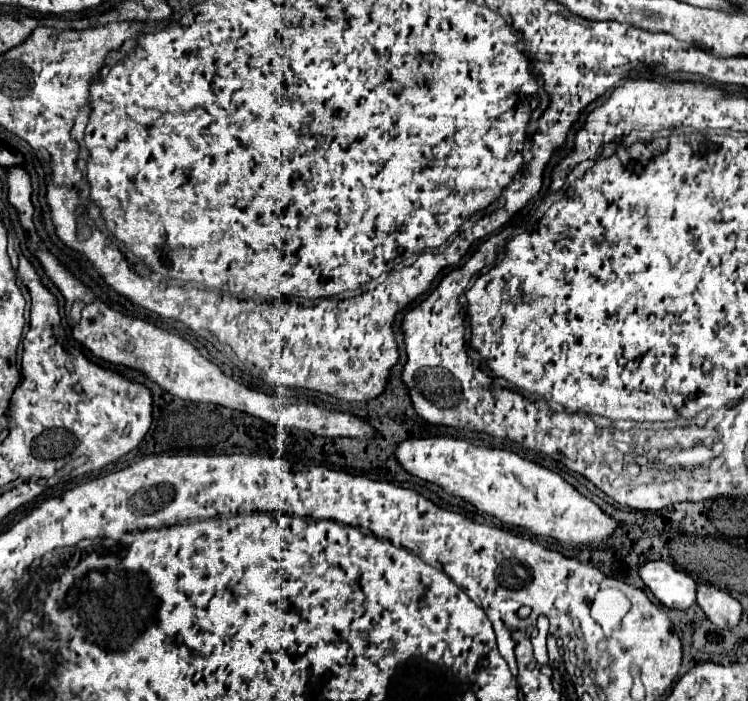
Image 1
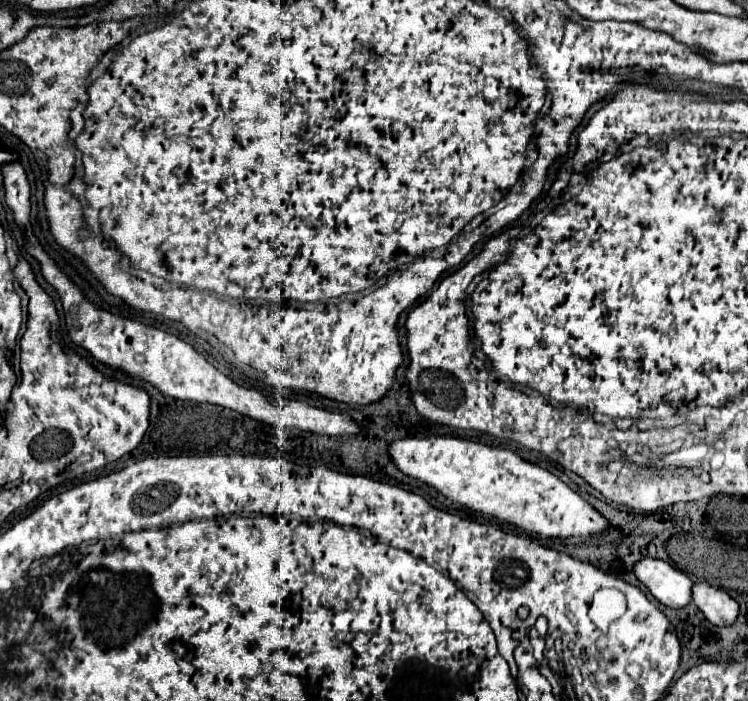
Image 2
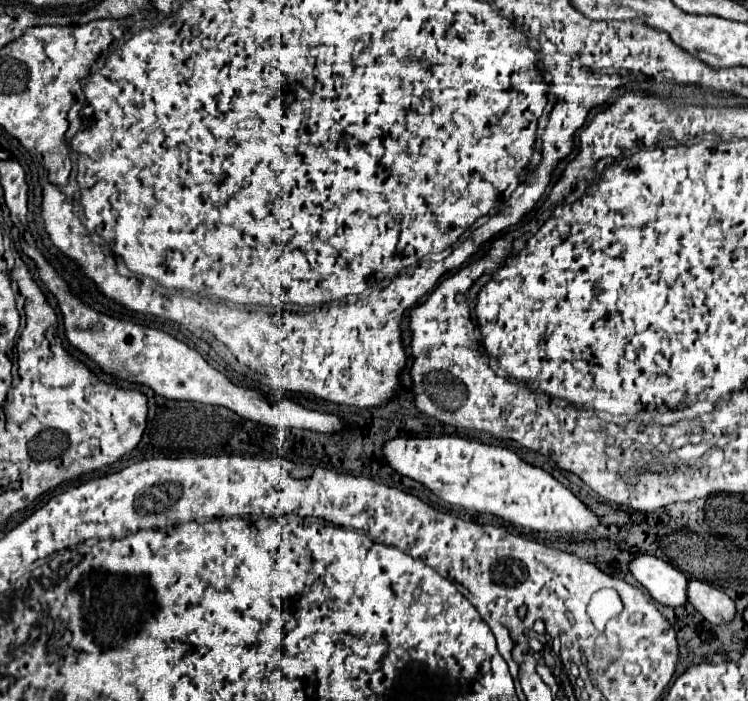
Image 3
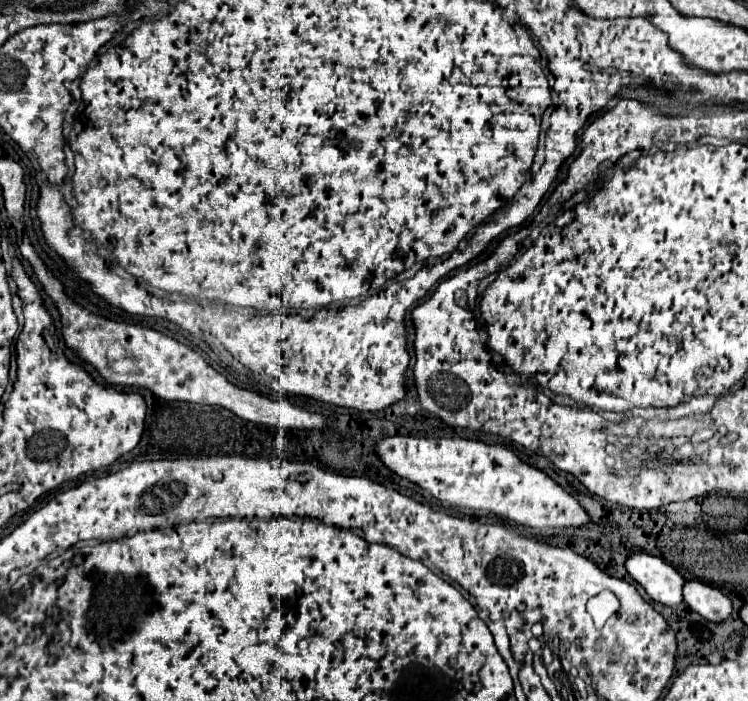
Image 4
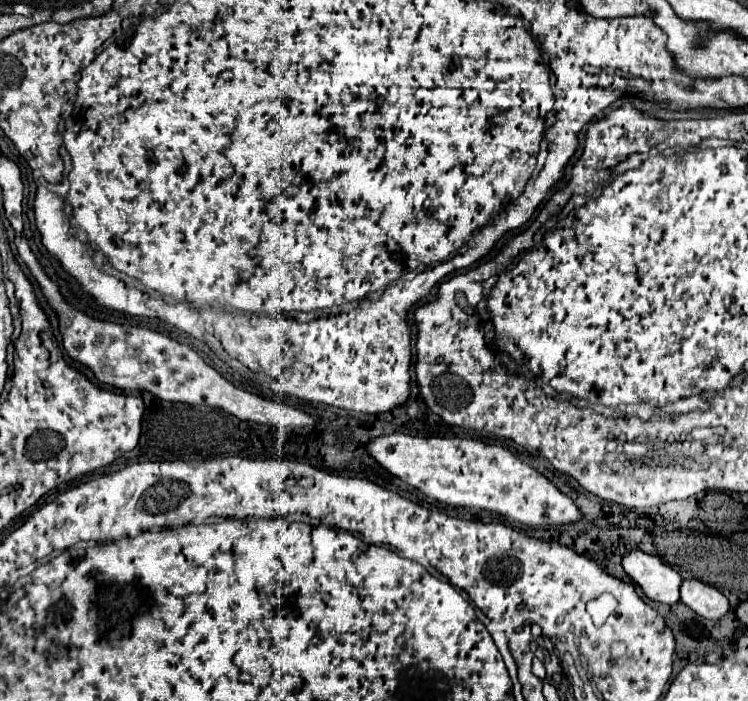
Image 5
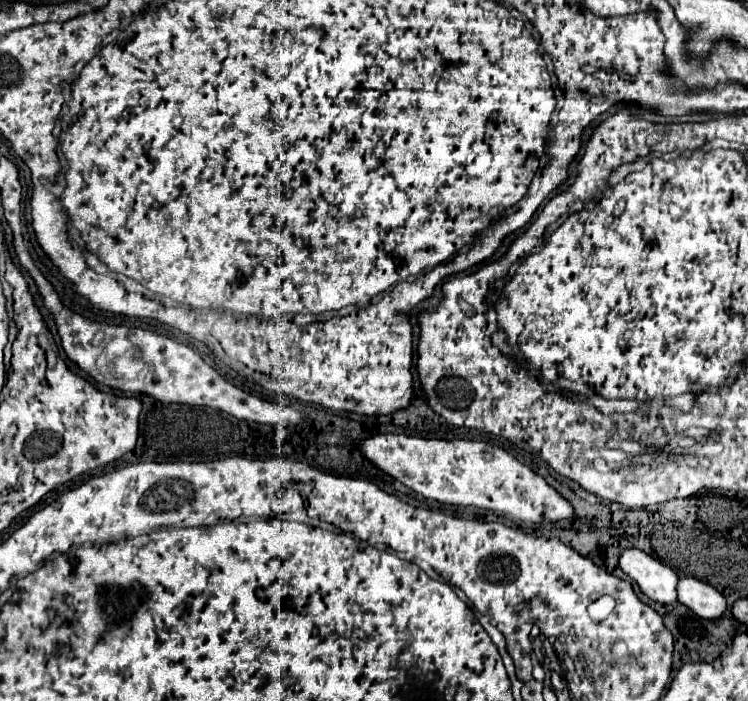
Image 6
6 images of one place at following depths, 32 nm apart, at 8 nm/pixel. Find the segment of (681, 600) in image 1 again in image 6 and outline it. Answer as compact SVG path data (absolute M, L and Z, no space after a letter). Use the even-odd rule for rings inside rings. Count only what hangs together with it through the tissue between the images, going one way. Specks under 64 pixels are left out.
M628 548L620 554L620 568L640 586L642 594L660 604L676 602L678 576L672 568L638 548Z

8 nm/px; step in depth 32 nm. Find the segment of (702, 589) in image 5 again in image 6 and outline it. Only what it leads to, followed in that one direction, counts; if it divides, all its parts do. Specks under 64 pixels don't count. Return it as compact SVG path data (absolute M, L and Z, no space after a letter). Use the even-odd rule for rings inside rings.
M680 578L678 580L678 602L690 608L698 618L720 618L724 614L726 600L710 584L698 578Z

